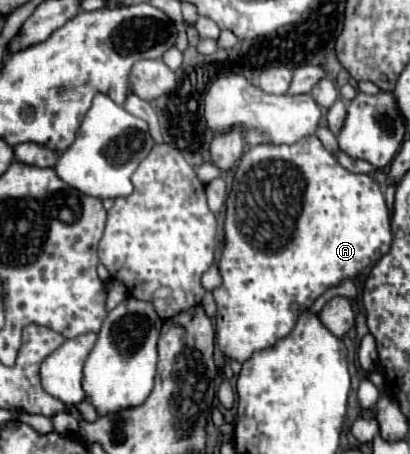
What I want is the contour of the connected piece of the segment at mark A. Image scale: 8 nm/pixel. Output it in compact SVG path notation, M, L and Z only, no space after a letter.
M306 136L306 138L302 138L296 144L282 144L282 146L262 144L262 146L252 146L252 148L246 150L246 154L240 160L240 166L238 166L236 176L234 176L232 190L230 190L228 200L226 200L224 236L226 236L226 240L224 240L222 256L220 256L220 262L218 262L218 270L220 270L220 276L224 278L224 282L214 290L214 300L218 304L218 312L216 312L216 342L218 342L220 350L228 358L238 360L238 362L244 362L254 352L266 350L266 348L274 346L278 340L286 338L294 330L300 314L318 296L322 296L328 288L342 284L344 280L354 280L366 266L374 266L384 256L384 252L390 250L390 244L392 244L390 212L388 212L388 206L386 206L386 200L384 200L382 192L380 192L378 182L370 174L354 174L354 172L344 170L336 162L336 158L320 144L320 140L316 136Z

